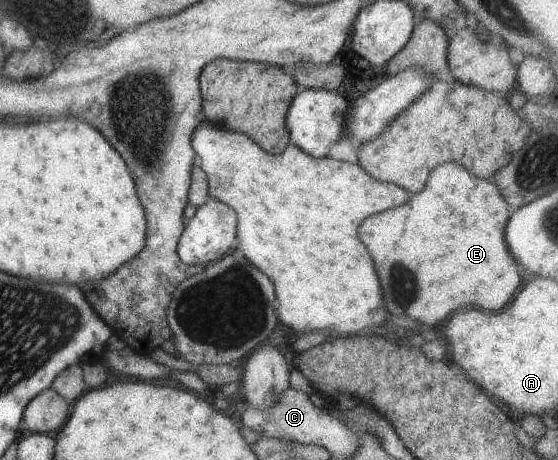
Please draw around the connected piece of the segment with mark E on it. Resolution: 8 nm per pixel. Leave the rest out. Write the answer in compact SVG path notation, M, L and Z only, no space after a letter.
M441 163L431 171L421 193L389 209L387 213L385 211L369 215L365 223L361 221L357 237L373 259L381 285L381 299L391 315L405 315L420 324L433 327L451 311L465 307L468 309L471 305L477 309L496 312L513 297L521 280L520 269L503 245L503 229L511 207L494 183L475 179L455 163Z

